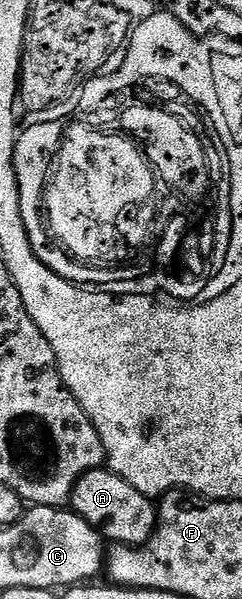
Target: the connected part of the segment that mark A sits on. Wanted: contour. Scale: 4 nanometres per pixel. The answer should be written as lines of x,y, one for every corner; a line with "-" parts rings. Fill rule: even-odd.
101,468
86,472
72,489
72,513
82,516
109,543
118,546
140,546
156,531
157,503
147,498
134,484
126,484
113,470

